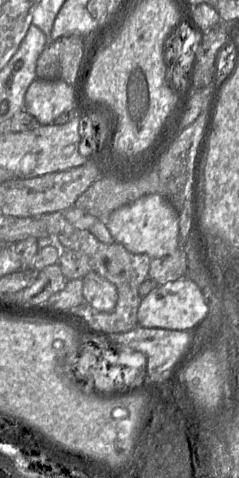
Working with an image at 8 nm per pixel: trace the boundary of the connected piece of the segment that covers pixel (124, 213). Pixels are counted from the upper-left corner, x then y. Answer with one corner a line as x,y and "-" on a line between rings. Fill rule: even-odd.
160,194
144,195
133,203
124,205
106,219
106,226
115,242
133,254
146,254
162,258
179,248
179,217
172,204

